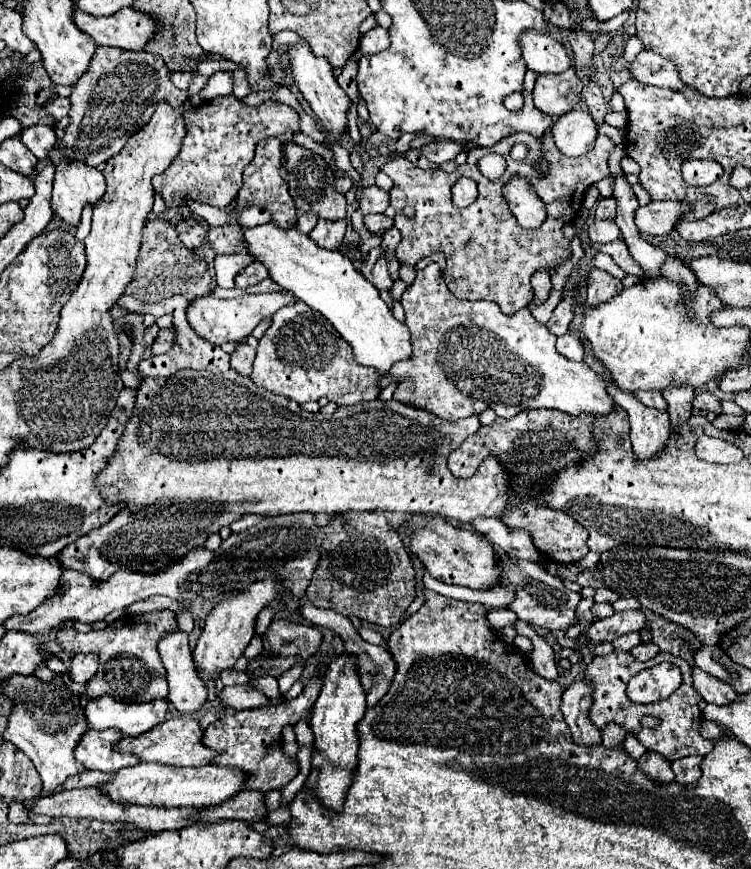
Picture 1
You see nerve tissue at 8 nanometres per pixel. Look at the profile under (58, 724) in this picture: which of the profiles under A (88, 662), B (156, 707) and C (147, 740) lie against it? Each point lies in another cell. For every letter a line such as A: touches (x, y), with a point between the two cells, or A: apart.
A: touches (73, 692)
B: touches (85, 715)
C: apart

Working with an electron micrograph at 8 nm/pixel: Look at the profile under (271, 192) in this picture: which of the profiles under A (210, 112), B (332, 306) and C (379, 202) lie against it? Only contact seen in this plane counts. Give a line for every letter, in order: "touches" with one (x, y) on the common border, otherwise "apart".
A: touches (250, 162)
B: touches (281, 227)
C: apart

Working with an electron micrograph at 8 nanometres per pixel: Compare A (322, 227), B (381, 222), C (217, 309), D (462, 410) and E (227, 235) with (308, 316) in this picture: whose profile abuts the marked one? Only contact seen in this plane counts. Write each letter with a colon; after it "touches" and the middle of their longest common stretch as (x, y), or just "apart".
A: apart
B: apart
C: touches (283, 307)
D: touches (378, 383)
E: apart

